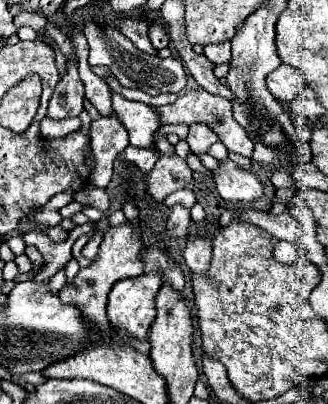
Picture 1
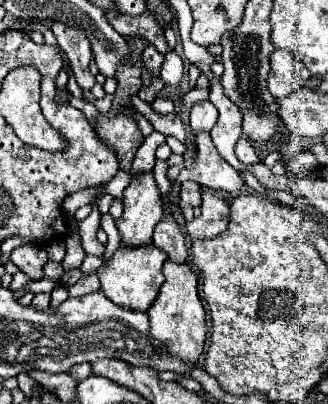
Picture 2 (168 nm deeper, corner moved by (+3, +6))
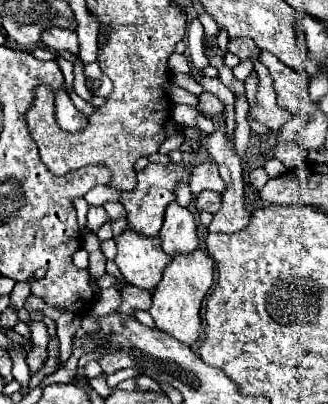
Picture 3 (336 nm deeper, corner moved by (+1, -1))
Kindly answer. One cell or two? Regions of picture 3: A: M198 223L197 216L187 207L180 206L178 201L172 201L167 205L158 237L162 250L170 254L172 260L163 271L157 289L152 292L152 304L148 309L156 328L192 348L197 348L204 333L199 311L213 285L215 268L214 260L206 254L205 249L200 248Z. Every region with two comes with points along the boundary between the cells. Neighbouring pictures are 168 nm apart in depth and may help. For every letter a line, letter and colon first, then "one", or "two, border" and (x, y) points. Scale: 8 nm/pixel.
A: two, border (200, 248), (188, 254), (176, 254), (172, 257)

